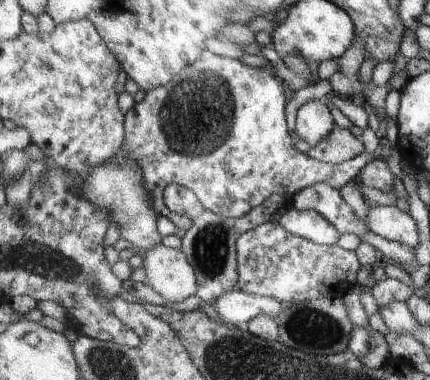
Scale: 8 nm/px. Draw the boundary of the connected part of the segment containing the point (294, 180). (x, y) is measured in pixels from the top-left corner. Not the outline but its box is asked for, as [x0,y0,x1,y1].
[120,54,375,230]

